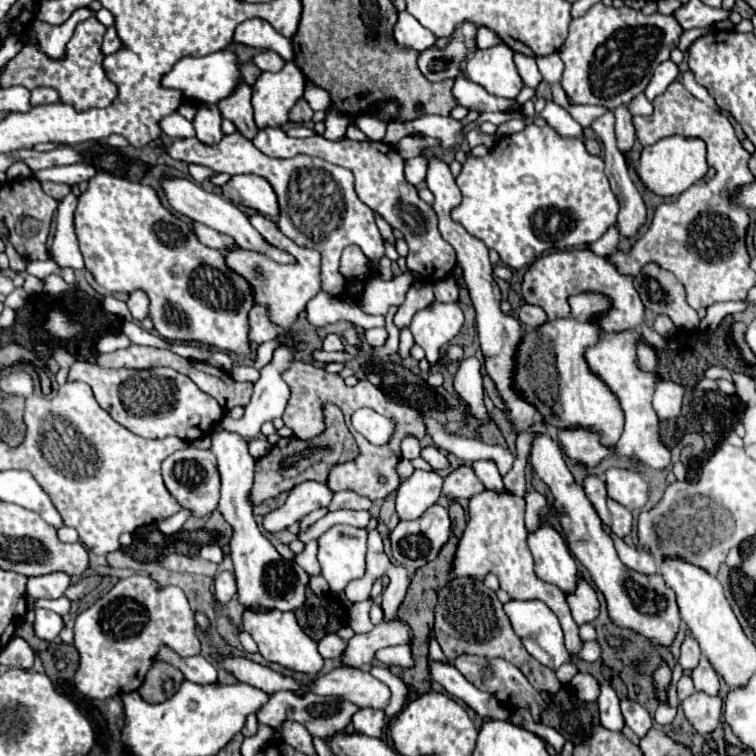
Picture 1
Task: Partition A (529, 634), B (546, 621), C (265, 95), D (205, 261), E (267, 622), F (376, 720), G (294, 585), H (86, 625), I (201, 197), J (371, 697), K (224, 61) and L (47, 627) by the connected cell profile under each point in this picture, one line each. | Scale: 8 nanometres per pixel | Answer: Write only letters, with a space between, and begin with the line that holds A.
A B
C
D
E
F
G
H
I
J
K
L

